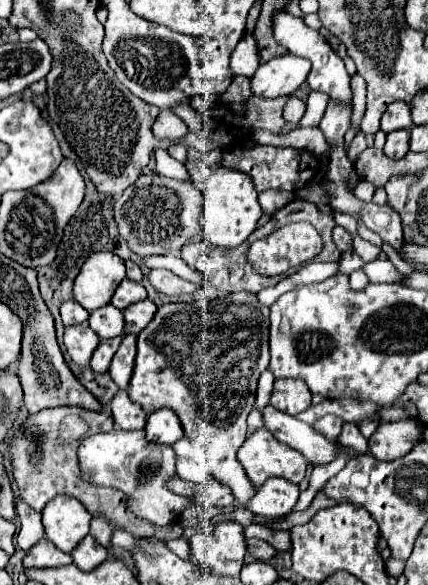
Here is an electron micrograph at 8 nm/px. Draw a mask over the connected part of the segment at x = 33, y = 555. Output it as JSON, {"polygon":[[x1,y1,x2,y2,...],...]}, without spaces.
{"polygon":[[41,539,37,545,31,547,31,551,27,551,25,559,23,559,23,567,25,569,47,569,47,567,63,567,63,565,71,565,73,557,69,553,63,553,61,549,57,549,51,541]]}

